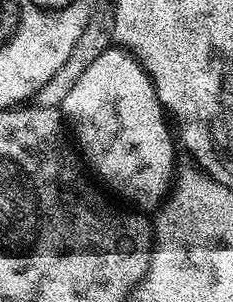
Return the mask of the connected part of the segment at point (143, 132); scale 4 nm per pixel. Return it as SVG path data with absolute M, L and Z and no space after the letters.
M123 48L107 49L88 65L59 109L80 157L87 166L89 161L88 169L113 186L115 193L122 194L133 205L130 207L141 212L156 211L175 176L175 134L153 81L136 58Z

